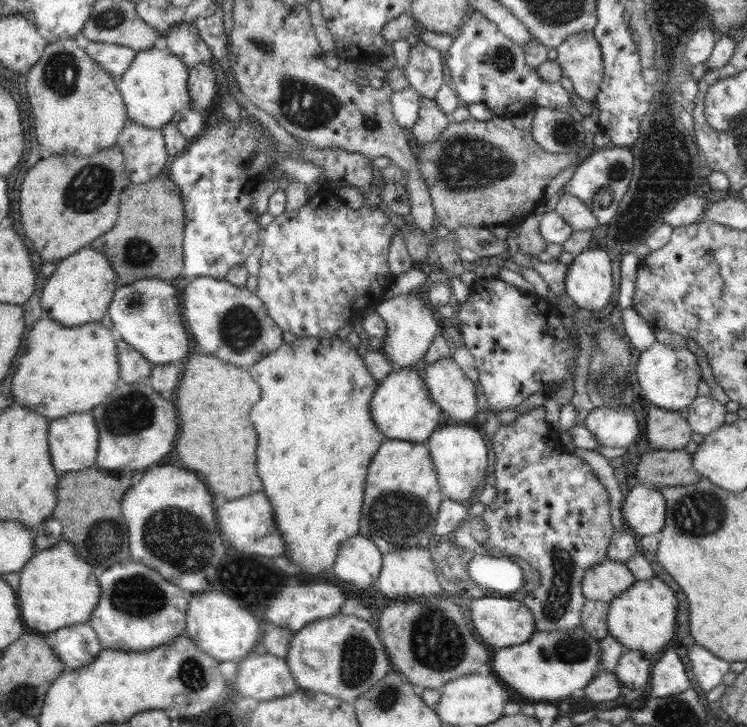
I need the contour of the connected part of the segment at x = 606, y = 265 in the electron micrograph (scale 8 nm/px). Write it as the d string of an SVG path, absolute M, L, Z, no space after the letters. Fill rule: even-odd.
M588 249L574 255L565 277L565 289L576 306L592 312L610 303L614 294L611 263L603 249Z

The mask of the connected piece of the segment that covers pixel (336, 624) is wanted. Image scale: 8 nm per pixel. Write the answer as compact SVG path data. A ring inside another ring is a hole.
M340 612L331 617L319 618L299 631L295 631L284 659L300 689L320 691L350 704L353 704L361 694L368 692L392 670L391 661L387 657L377 627L358 616L346 616Z

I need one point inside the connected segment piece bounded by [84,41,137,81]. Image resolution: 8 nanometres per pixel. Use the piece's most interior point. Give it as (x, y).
(115, 59)

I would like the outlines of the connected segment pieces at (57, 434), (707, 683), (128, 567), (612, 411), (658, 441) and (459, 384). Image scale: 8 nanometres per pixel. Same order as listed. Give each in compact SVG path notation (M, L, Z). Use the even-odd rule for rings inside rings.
M90 412L67 414L49 422L47 443L56 473L91 468L98 452L98 429Z
M696 644L688 648L688 660L692 664L692 674L696 682L707 693L718 684L722 684L724 674L731 670L730 662L722 660L703 646L696 646Z
M129 558L101 568L97 579L101 593L90 625L103 648L143 652L168 644L184 634L190 596L156 570Z
M632 403L619 408L595 407L583 420L583 425L602 447L628 447L639 435L638 420L632 410Z
M651 405L646 410L646 436L652 449L684 449L693 432L689 422L679 411L670 411Z
M452 356L427 363L423 379L430 398L440 407L441 412L462 424L480 422L475 383L465 375Z

